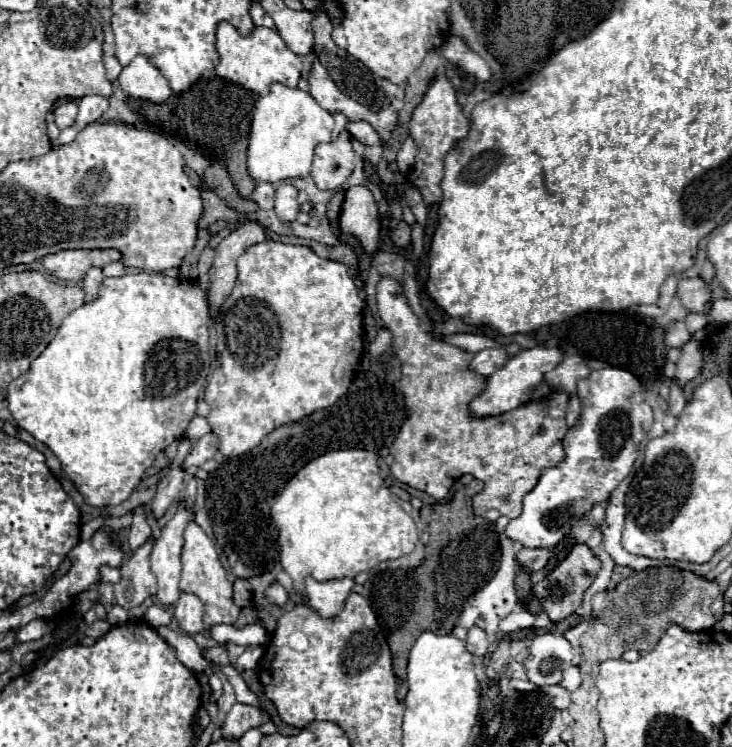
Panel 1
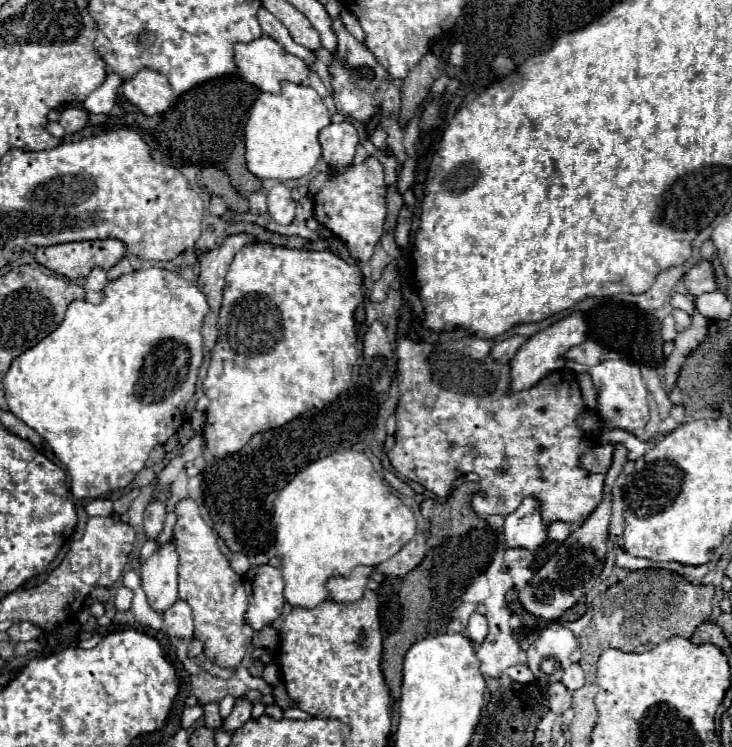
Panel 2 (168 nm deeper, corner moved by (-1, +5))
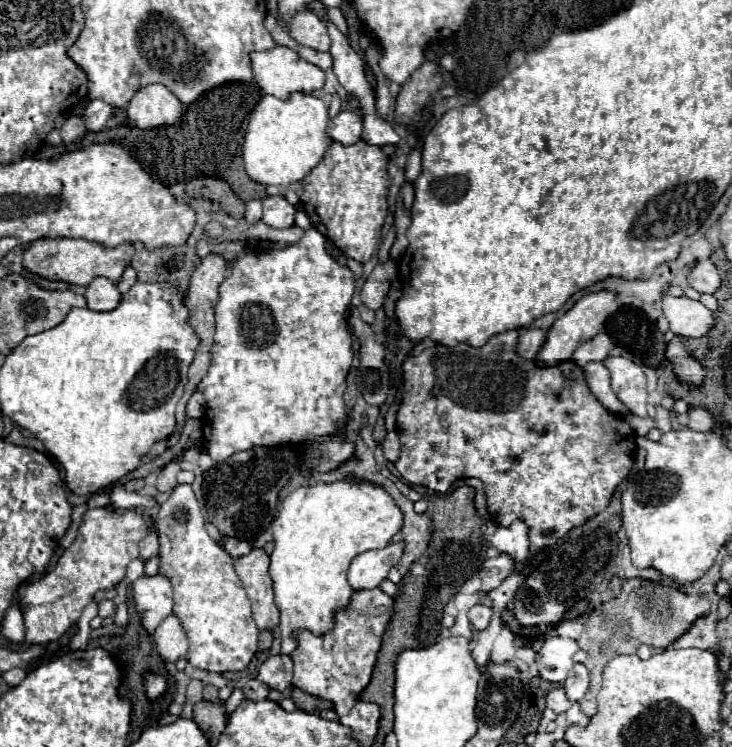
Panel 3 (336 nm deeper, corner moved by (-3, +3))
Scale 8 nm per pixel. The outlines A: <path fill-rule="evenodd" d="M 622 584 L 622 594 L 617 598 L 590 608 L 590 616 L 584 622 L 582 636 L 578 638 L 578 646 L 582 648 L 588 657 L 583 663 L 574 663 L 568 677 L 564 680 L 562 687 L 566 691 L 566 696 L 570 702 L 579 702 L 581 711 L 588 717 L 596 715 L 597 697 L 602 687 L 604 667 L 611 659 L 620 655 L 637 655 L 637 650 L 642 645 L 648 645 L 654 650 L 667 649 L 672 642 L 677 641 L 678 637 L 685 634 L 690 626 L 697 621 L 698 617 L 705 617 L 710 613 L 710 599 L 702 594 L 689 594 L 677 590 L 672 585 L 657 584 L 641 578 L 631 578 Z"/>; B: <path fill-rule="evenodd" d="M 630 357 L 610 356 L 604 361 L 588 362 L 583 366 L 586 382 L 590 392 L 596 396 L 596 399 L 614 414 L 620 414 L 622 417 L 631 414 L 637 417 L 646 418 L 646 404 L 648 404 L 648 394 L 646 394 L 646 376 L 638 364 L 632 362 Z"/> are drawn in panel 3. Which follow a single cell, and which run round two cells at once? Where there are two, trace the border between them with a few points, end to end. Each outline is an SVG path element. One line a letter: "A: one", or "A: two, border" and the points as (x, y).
A: two, border (584, 663), (588, 671), (588, 686), (579, 701)
B: two, border (603, 361), (610, 375), (611, 389), (629, 412)

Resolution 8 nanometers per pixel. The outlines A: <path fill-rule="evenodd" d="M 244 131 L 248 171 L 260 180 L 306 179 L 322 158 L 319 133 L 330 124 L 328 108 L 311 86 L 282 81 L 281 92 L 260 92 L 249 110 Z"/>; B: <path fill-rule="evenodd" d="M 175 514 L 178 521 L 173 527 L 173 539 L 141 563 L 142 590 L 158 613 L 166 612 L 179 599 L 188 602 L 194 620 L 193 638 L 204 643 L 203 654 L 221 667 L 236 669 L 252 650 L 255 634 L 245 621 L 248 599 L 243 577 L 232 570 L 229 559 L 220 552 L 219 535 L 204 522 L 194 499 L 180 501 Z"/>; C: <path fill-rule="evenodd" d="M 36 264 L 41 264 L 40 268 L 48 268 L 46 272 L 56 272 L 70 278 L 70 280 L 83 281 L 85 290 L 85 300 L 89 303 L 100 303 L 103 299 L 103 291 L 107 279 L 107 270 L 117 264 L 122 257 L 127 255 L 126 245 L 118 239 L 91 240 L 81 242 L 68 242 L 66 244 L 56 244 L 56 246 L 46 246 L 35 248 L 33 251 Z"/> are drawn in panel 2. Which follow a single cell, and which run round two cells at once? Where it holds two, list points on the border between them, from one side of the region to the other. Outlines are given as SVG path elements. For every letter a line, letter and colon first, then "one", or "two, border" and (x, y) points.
A: one
B: two, border (173, 538), (178, 555), (176, 587), (179, 598)
C: two, border (106, 271), (96, 265), (82, 280)

